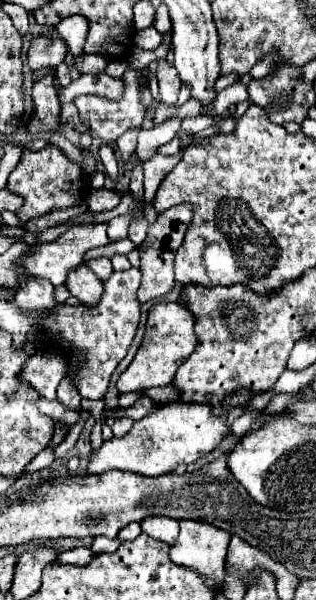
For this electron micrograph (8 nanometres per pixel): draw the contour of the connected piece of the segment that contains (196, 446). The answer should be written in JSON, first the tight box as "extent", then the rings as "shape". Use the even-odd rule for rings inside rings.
{"extent":[87,393,251,477],"shape":[[[235,393],[235,397],[229,397],[229,401],[223,403],[223,417],[211,417],[211,409],[207,409],[207,405],[181,403],[181,401],[163,405],[155,413],[135,421],[135,425],[129,429],[127,435],[103,441],[103,445],[89,455],[87,473],[105,473],[109,469],[131,471],[147,477],[157,477],[167,471],[171,473],[179,463],[185,465],[193,463],[195,459],[215,449],[219,441],[225,435],[229,435],[229,427],[225,425],[227,411],[231,407],[247,405],[249,401],[251,393]]]}

